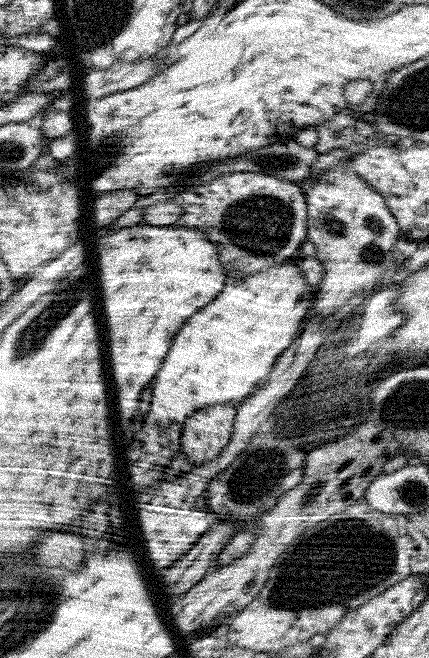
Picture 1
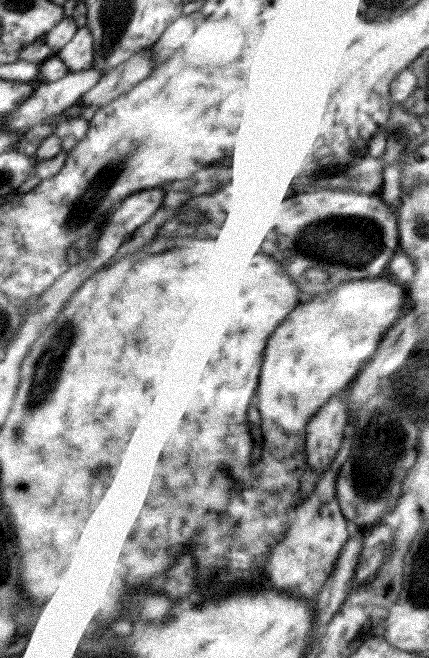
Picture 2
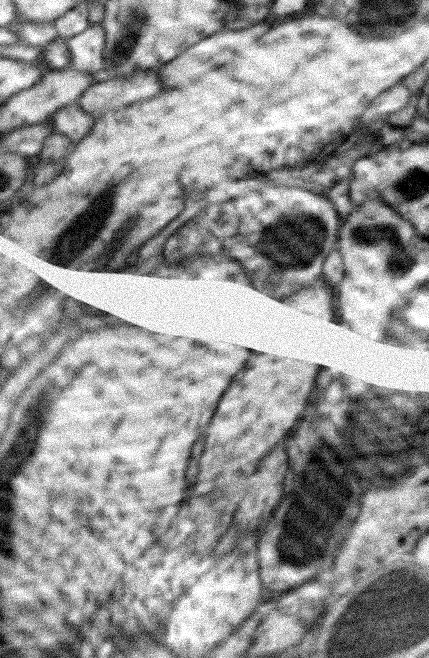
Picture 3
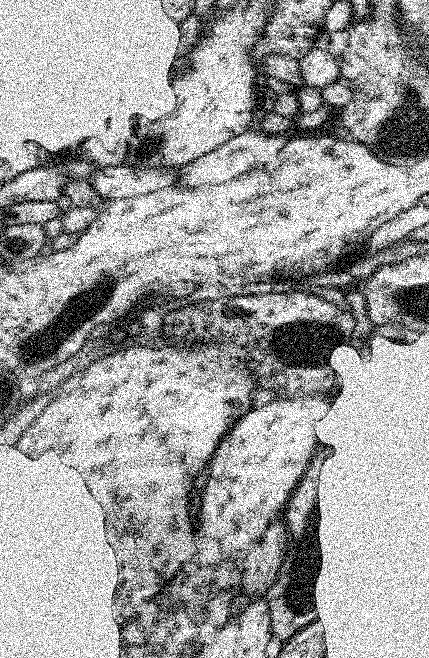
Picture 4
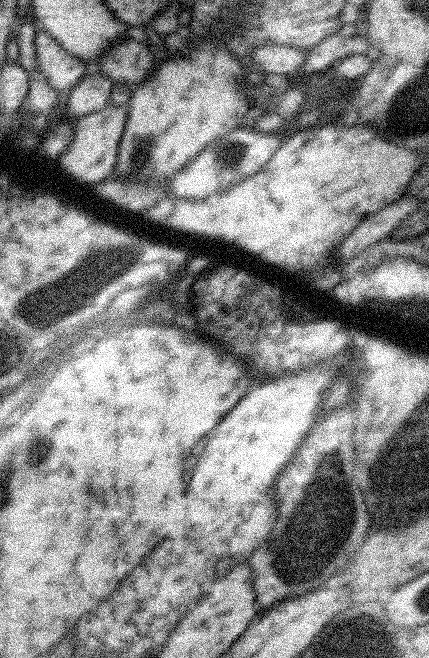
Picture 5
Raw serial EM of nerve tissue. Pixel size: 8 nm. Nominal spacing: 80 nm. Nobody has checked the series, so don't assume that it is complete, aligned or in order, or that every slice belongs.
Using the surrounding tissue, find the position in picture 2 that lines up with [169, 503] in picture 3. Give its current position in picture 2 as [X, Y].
[240, 457]

